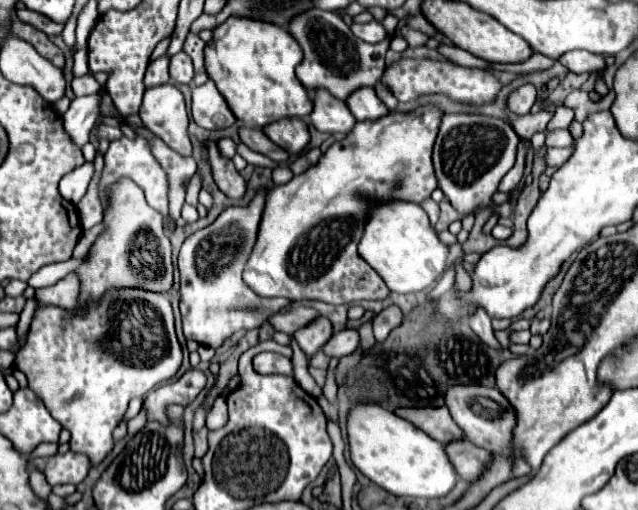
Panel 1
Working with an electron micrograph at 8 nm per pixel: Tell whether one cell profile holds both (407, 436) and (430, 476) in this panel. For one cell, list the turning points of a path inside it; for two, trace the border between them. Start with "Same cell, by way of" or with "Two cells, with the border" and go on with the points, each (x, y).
Same cell, by way of (408, 470), (430, 479)

